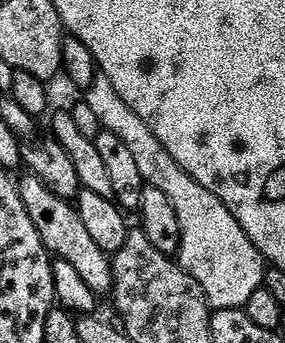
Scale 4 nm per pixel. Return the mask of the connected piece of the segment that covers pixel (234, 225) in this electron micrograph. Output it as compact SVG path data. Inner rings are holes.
M95 79L90 87L85 89L86 108L92 115L102 115L106 118L107 129L113 131L121 142L131 150L139 166L139 172L146 184L156 186L168 194L176 214L180 218L180 246L176 253L177 263L181 264L193 280L199 284L206 295L206 303L211 309L237 308L245 309L248 298L263 287L266 276L267 261L262 251L244 234L240 222L220 202L220 198L200 186L184 169L168 154L168 150L152 134L152 130L128 106L128 102L117 99L116 90L107 88L105 83ZM107 92L102 98L102 104L96 102L96 94Z

